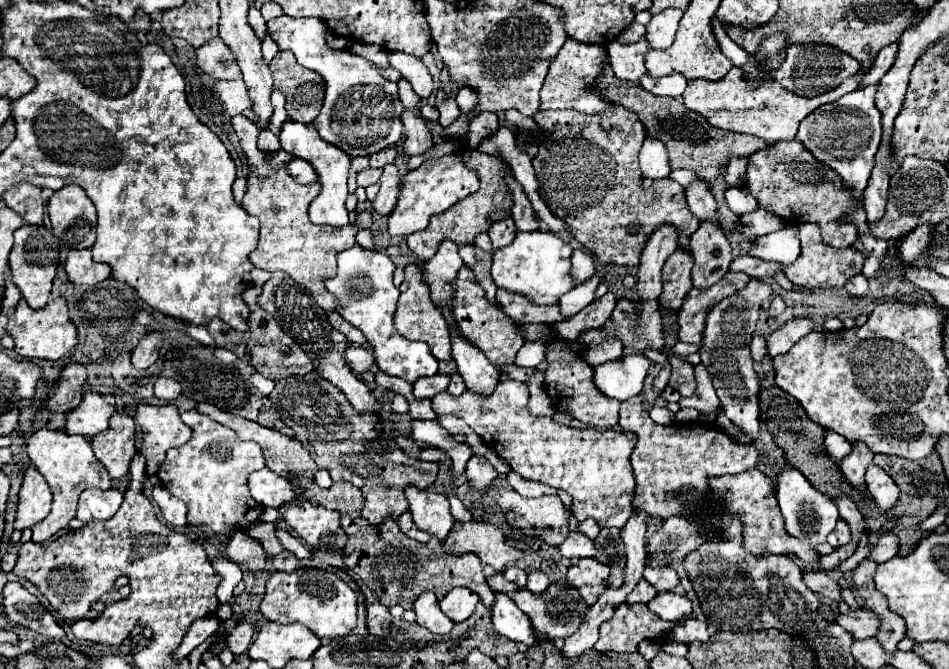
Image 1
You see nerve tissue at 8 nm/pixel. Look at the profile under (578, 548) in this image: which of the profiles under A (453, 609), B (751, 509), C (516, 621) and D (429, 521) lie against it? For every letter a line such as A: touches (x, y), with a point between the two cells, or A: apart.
A: apart
B: apart
C: apart
D: apart

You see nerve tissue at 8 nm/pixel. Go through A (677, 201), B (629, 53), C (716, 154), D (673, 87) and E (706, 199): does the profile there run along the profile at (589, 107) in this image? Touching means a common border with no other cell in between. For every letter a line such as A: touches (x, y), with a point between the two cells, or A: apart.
A: touches (577, 111)
B: touches (607, 54)
C: touches (598, 89)
D: apart
E: apart

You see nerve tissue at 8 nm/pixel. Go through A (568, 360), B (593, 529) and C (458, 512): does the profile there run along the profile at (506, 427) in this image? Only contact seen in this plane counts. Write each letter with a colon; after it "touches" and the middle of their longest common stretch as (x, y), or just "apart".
A: touches (599, 427)
B: touches (594, 519)
C: apart

